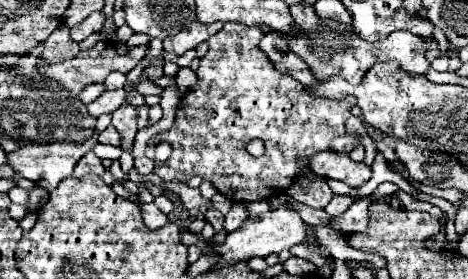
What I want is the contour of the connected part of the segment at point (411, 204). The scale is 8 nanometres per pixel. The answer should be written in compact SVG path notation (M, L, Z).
M398 190L394 195L399 198L402 208L406 210L426 211L439 218L443 216L443 212L439 207L429 202L418 201L402 190Z

